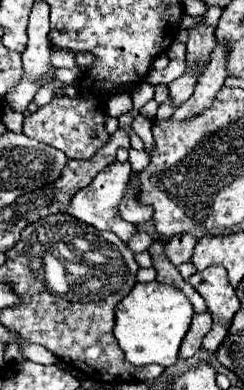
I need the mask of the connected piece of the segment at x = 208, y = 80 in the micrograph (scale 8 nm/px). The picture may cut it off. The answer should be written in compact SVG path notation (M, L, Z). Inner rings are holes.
M216 45L214 47L214 53L210 57L210 63L208 63L208 69L206 73L198 79L198 85L196 85L196 91L192 93L192 97L180 105L174 113L172 113L172 119L182 123L194 115L200 115L202 111L210 109L214 99L216 99L216 93L220 91L220 87L224 85L226 81L226 47L224 45Z

